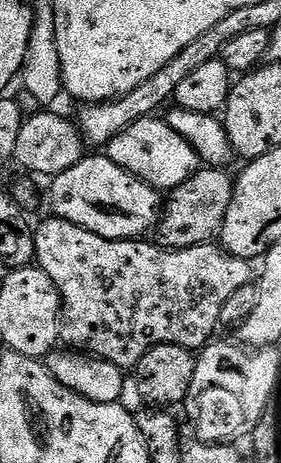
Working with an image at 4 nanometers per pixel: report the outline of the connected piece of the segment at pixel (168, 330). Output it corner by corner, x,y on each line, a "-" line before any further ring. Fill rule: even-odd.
58,217
50,218
35,227
35,263
42,271
49,273
53,285
57,285
59,296
63,299
63,324
59,330
59,338
68,348
93,355
97,359
104,359
124,369
138,367
141,357
145,357
145,353
149,353
149,349
153,349
157,345
181,345
194,352
206,347
216,338
215,331
220,330
219,318
225,301
229,301
229,297
233,297
233,293
237,293
237,289
253,282
253,275
251,276
252,264
241,257
233,257
227,251
224,251
222,246
216,245
214,242
202,243
196,247
181,249
180,251
168,251
160,249
151,241
97,237
97,233
89,233
89,229
78,227

